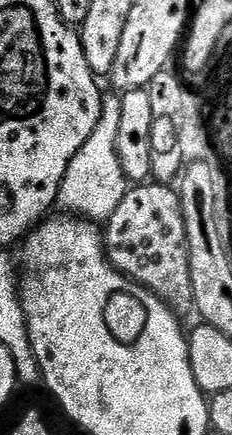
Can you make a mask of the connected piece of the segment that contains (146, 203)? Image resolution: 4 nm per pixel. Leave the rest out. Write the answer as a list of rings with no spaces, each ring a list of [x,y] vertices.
[[[142,182],[131,187],[124,194],[124,202],[112,210],[112,214],[104,222],[104,243],[106,257],[118,272],[122,272],[128,279],[135,280],[140,286],[156,294],[175,313],[191,311],[194,308],[192,294],[192,270],[190,269],[190,255],[188,254],[188,234],[184,230],[184,214],[182,200],[177,191],[166,182]]]

